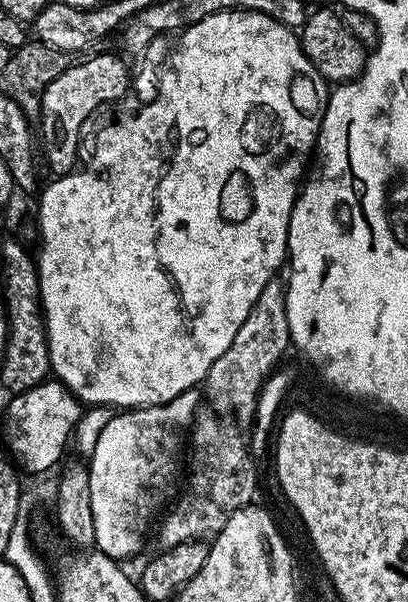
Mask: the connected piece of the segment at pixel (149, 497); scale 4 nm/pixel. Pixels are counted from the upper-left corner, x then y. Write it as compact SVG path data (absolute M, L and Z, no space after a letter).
M193 388L174 396L174 400L166 404L121 409L106 424L88 466L96 537L94 546L99 553L125 560L143 548L148 525L157 521L158 515L177 493L180 453L183 450L185 453L186 439L201 406L201 391Z

